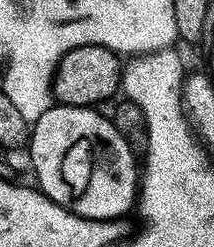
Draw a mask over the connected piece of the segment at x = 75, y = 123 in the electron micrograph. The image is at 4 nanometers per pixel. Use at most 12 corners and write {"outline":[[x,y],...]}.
{"outline":[[50,105],[32,124],[37,189],[108,222],[140,162],[113,121]]}

